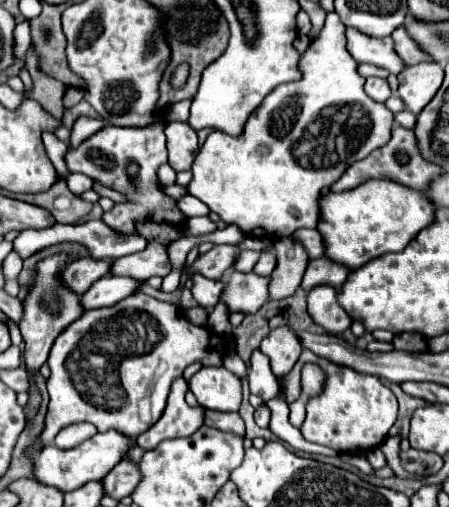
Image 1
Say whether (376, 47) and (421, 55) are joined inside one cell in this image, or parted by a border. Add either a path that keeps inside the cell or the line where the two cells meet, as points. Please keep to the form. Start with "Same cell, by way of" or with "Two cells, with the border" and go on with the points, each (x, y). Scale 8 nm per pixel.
Two cells, with the border (391, 35), (391, 38), (393, 38), (394, 40), (395, 52), (399, 54), (399, 56), (402, 58), (402, 61), (406, 64), (406, 66)

